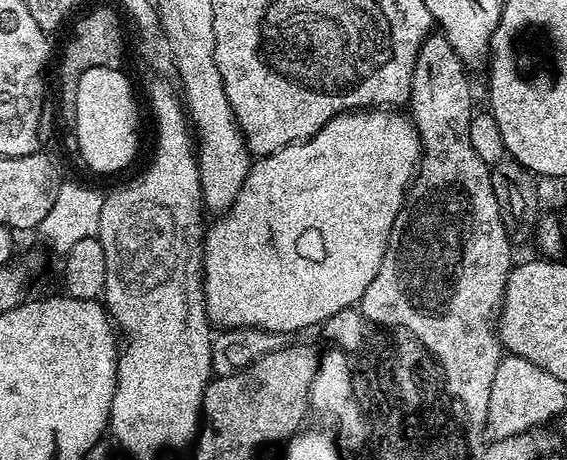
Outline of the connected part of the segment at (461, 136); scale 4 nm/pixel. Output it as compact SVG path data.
M431 34L426 37L425 42L420 46L420 54L412 74L412 86L408 101L408 115L413 120L414 128L422 143L422 159L418 162L418 170L414 173L414 180L406 192L406 201L402 204L400 214L390 231L388 246L384 250L384 262L380 262L380 270L376 270L376 278L372 278L368 290L364 290L360 301L360 311L371 324L378 320L386 320L386 324L406 324L406 328L414 328L414 332L418 332L418 336L422 336L422 340L426 340L426 344L430 344L430 348L434 348L434 352L438 352L438 356L442 356L442 364L446 364L446 376L450 376L450 388L454 388L454 392L458 392L462 405L470 411L470 416L474 416L474 424L478 424L478 420L486 420L492 378L496 378L496 366L500 366L504 355L503 346L498 340L498 311L502 308L506 283L510 277L512 241L510 233L507 232L505 224L501 220L500 206L497 205L496 194L493 193L492 178L490 177L491 165L485 164L480 155L476 154L469 137L469 123L474 118L476 107L474 107L474 92L470 89L470 80L466 77L466 72L468 72L467 65L463 64L456 54L456 50L452 50L446 36Z

